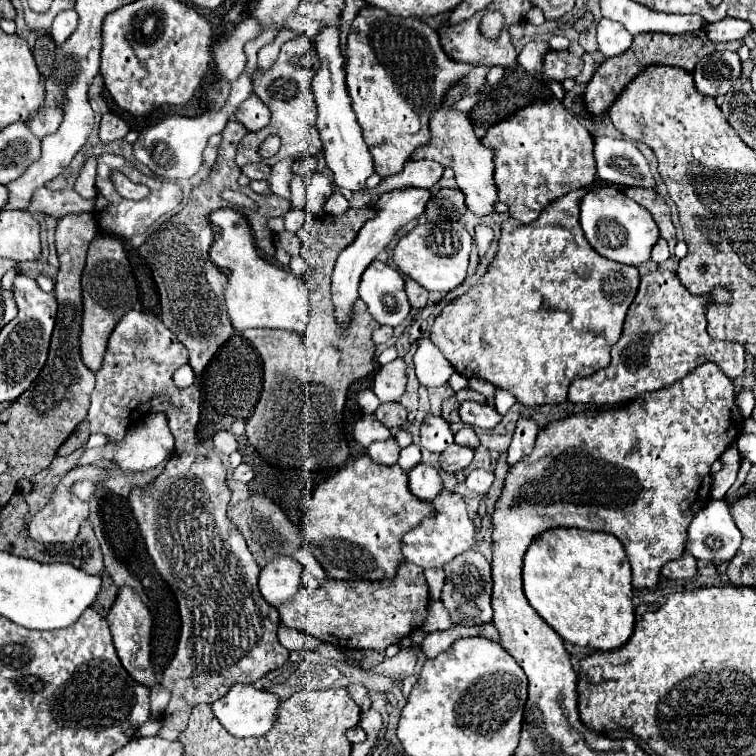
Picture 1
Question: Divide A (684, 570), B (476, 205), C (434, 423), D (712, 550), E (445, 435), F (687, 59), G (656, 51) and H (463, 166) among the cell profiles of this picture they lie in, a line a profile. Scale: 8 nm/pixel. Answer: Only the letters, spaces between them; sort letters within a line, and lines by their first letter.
A
B H
C E
D
F G

